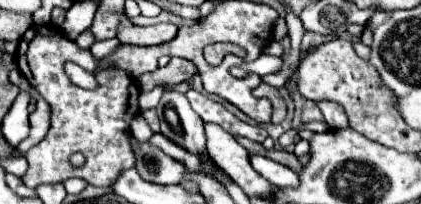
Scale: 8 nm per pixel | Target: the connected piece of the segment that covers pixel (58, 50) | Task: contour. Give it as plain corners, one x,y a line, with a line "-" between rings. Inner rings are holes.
45,24
41,28
29,28
22,40
21,45
18,45
18,48
21,46
21,73
23,72
23,76
51,106
51,128
47,136
25,154
29,170
23,176
23,184
27,188
37,188
39,184
57,184
77,176
93,186
111,186
119,172
135,166
129,130
131,120
139,114
139,88
135,80
115,66
99,68
103,60
97,60
91,50
79,48
73,40
69,40
59,28
51,24
-
23,44
27,64
23,64
-
65,62
75,62
87,72
93,72
97,76
99,88
83,90
79,86
73,86
63,70
-
75,152
81,152
85,156
85,164
79,168
69,162

